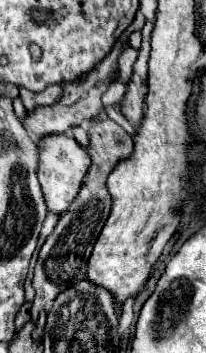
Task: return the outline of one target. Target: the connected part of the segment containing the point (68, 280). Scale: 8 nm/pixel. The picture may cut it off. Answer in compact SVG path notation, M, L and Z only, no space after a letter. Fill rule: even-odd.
M110 119L94 123L94 127L90 131L92 165L88 169L88 175L84 177L82 189L76 195L74 203L68 207L68 211L64 215L60 215L56 229L44 241L38 261L36 261L36 271L34 271L34 279L32 279L32 285L36 289L36 299L34 299L32 311L30 311L32 321L38 317L38 313L42 309L48 307L48 303L52 303L58 297L58 293L62 293L64 289L76 285L78 281L82 281L86 277L86 265L88 265L96 235L104 227L106 217L110 213L110 205L112 205L110 195L106 191L106 179L122 159L128 159L132 155L132 149L134 149L134 143L120 125L116 125Z

